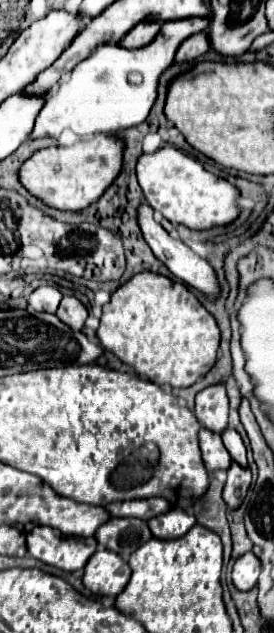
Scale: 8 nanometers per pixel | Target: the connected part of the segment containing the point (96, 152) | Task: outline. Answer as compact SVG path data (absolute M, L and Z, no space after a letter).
M96 135L90 141L78 141L70 147L54 145L36 151L22 167L20 181L22 185L46 205L52 205L62 211L80 211L82 207L92 205L116 179L122 167L122 143L114 137Z

